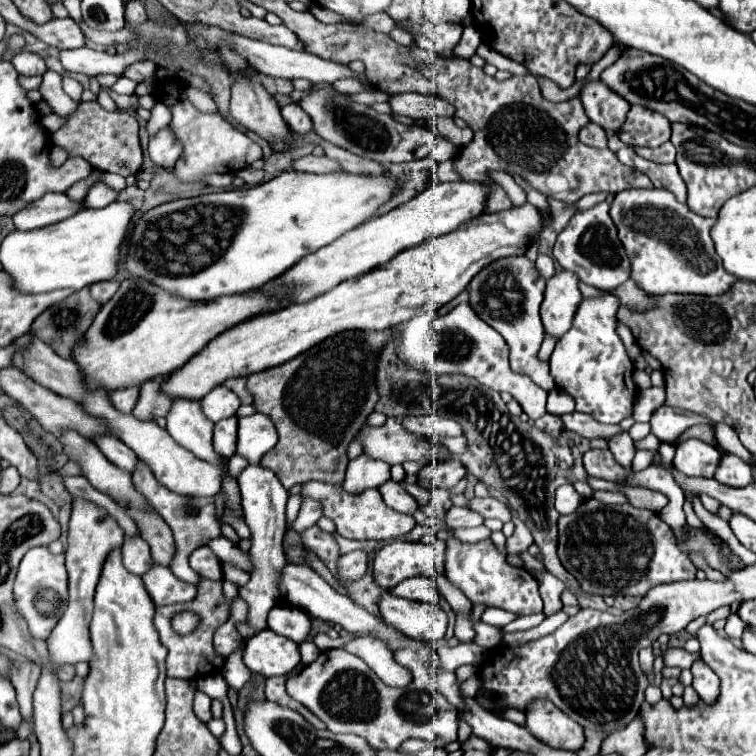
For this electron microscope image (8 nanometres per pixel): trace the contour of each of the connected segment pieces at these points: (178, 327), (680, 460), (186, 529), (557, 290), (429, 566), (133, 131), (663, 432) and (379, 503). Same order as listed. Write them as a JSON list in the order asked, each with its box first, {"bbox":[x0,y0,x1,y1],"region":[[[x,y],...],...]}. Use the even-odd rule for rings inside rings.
[{"bbox":[73,278,279,388],"region":[[[127,278],[121,282],[115,296],[101,306],[91,328],[73,350],[73,360],[87,374],[91,388],[125,388],[141,386],[145,380],[175,372],[187,364],[187,356],[199,354],[211,338],[225,330],[279,308],[279,298],[261,290],[243,292],[243,296],[221,296],[211,302],[193,302],[155,288],[147,280]]]},{"bbox":[673,438,721,478],"region":[[[689,438],[677,446],[673,466],[687,476],[713,478],[719,460],[721,460],[721,454],[713,446],[701,440]]]},{"bbox":[133,460,221,586],"region":[[[139,460],[137,466],[135,466],[133,484],[135,484],[135,488],[149,500],[149,504],[163,516],[163,520],[171,526],[173,536],[175,536],[175,532],[177,532],[177,534],[189,534],[189,536],[175,536],[177,552],[175,552],[175,558],[173,558],[173,562],[171,562],[171,572],[173,572],[177,578],[181,578],[183,582],[189,582],[189,584],[197,586],[199,580],[201,580],[201,576],[199,576],[195,570],[191,570],[191,566],[189,566],[189,554],[191,554],[195,548],[207,544],[207,540],[221,535],[221,526],[219,526],[217,514],[215,514],[215,500],[213,500],[213,498],[201,498],[201,496],[199,496],[199,498],[179,496],[179,494],[167,490],[163,484],[159,484],[159,482],[155,480],[153,472],[149,470],[149,466],[147,466],[143,460]]]},{"bbox":[541,270,583,338],"region":[[[567,270],[547,282],[545,300],[541,304],[541,322],[547,336],[561,338],[571,328],[575,308],[583,300],[577,282],[579,278]]]},{"bbox":[373,542,445,588],"region":[[[389,542],[385,548],[377,550],[373,558],[373,580],[379,588],[393,588],[411,576],[429,576],[437,580],[443,576],[445,542],[425,544],[425,542]],[[441,564],[441,572],[439,572]]]},{"bbox":[53,102,143,176],"region":[[[79,102],[77,110],[67,116],[65,124],[53,134],[53,144],[67,150],[69,156],[85,158],[95,170],[117,172],[121,176],[137,174],[143,164],[139,144],[139,122],[127,110],[107,112],[97,102]]]},{"bbox":[651,408,715,444],"region":[[[657,408],[657,412],[653,412],[651,416],[651,432],[667,444],[679,444],[681,434],[687,432],[687,428],[697,426],[697,424],[707,424],[711,428],[715,428],[715,424],[711,420],[707,420],[705,416],[699,414],[691,414],[685,410],[673,410],[673,408]]]},{"bbox":[301,482,415,540],"region":[[[307,482],[301,488],[301,494],[311,496],[323,504],[323,516],[331,518],[337,524],[337,534],[351,540],[395,540],[413,530],[415,518],[389,510],[377,490],[365,490],[359,496],[349,496],[341,486],[323,484],[323,482]]]}]

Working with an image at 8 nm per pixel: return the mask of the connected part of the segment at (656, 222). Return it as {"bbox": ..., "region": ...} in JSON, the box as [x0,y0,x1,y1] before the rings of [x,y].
{"bbox":[609,190,735,296],"region":[[[623,190],[615,194],[615,200],[609,210],[623,248],[627,248],[627,258],[631,260],[631,280],[639,284],[647,294],[705,294],[705,296],[719,296],[731,288],[735,276],[731,276],[713,246],[709,236],[715,218],[703,218],[687,208],[687,204],[675,200],[675,196],[667,190]]]}

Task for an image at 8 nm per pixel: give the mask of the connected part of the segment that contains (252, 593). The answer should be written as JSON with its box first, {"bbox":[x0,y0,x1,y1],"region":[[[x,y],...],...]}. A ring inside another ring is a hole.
{"bbox":[239,464,287,632],"region":[[[251,464],[239,474],[239,488],[241,488],[241,498],[243,498],[243,514],[245,522],[251,530],[251,556],[255,570],[251,574],[251,580],[247,586],[239,590],[239,596],[249,604],[249,618],[247,624],[253,628],[253,632],[261,632],[267,628],[267,614],[269,610],[279,602],[279,572],[287,564],[283,560],[283,536],[285,536],[285,504],[287,504],[287,490],[283,484],[279,484],[279,478],[263,468],[261,464]]]}

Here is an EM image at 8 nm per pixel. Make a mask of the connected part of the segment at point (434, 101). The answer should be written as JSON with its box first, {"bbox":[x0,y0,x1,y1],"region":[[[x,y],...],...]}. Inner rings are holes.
{"bbox":[389,94,455,120],"region":[[[395,94],[389,100],[393,114],[403,114],[413,120],[423,118],[429,120],[431,116],[455,116],[455,106],[439,96],[427,96],[427,94]]]}

